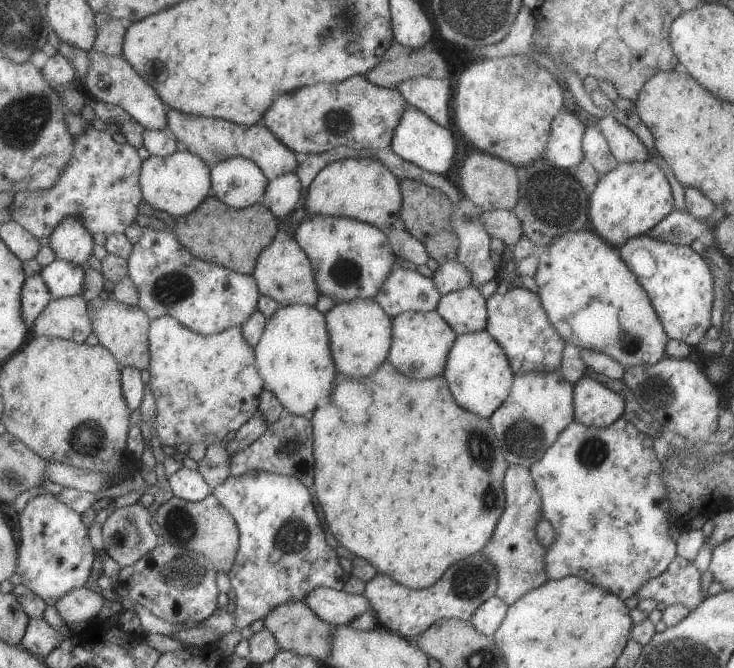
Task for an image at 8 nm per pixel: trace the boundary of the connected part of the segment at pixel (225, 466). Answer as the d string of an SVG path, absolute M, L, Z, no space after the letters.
M214 443L207 446L204 458L199 462L198 472L213 490L220 483L231 477L231 454L226 450L226 443Z

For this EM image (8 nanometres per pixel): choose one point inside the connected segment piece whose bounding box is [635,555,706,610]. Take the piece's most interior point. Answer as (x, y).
(680, 583)

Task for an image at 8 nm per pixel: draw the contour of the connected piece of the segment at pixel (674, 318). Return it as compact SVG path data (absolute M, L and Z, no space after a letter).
M646 234L629 238L620 249L620 256L648 293L669 338L681 340L693 347L702 343L713 326L710 317L714 276L707 258L694 251L694 246L675 245L664 240L660 242Z

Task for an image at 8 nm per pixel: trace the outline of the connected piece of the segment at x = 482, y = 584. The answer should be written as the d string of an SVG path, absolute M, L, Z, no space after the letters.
M480 552L451 564L436 584L420 590L402 586L391 576L379 572L365 583L364 596L370 601L373 615L380 626L409 640L412 635L420 636L440 619L468 621L483 602L495 596L496 589L495 568Z

